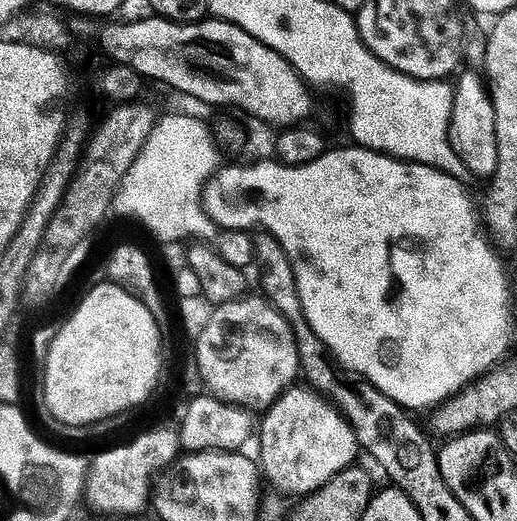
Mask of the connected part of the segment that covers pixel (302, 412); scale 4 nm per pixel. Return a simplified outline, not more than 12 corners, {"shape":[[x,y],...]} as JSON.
{"shape":[[321,390],[261,416],[261,474],[311,495],[360,455]]}

